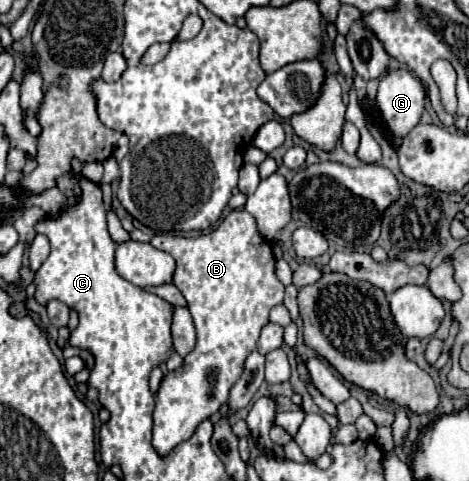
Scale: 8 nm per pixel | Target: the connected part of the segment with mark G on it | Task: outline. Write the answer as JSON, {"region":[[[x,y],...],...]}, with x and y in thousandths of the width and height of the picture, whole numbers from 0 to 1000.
{"region":[[[868,143],[825,148],[804,189],[804,222],[842,289],[864,285],[906,231],[910,189]]]}

